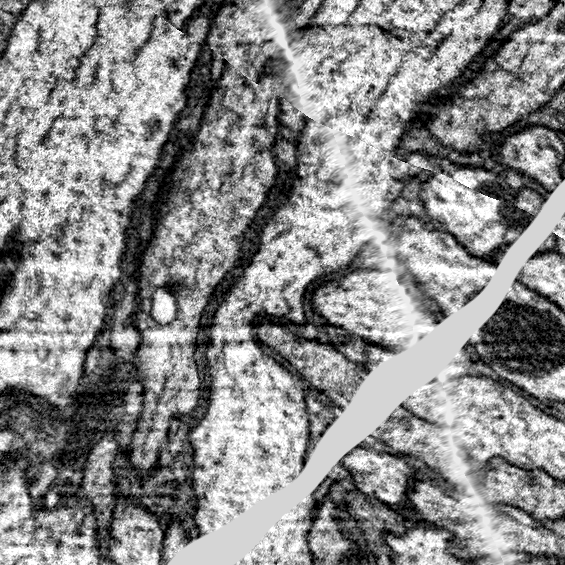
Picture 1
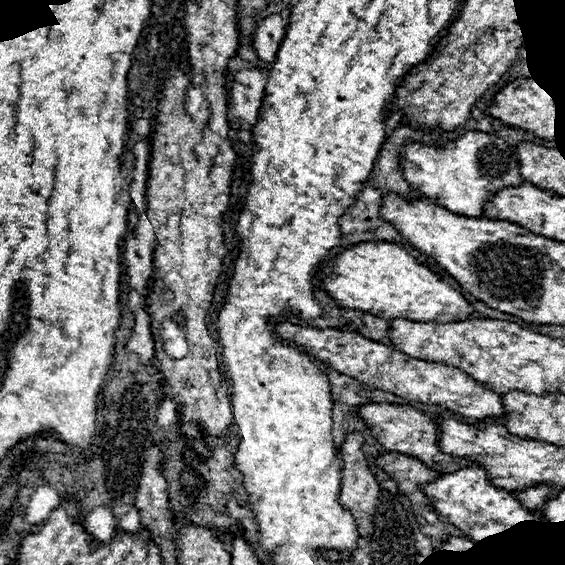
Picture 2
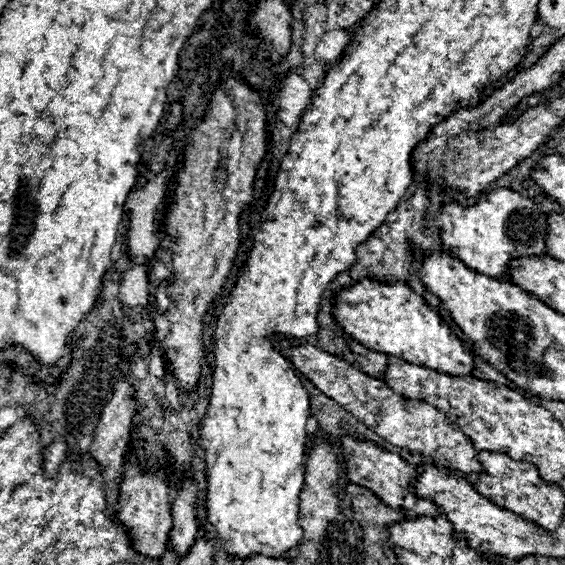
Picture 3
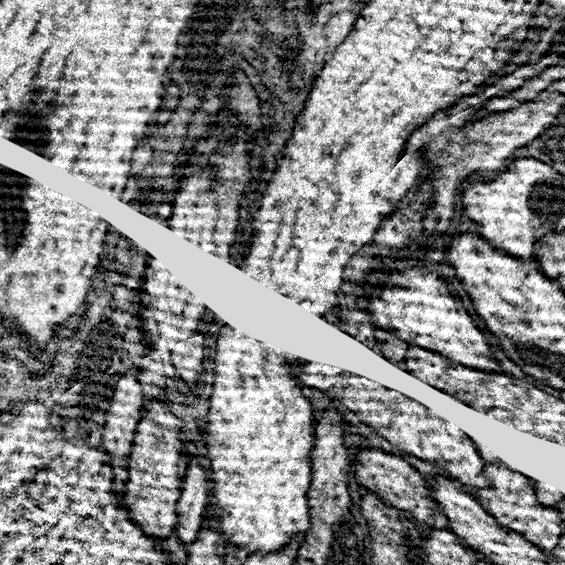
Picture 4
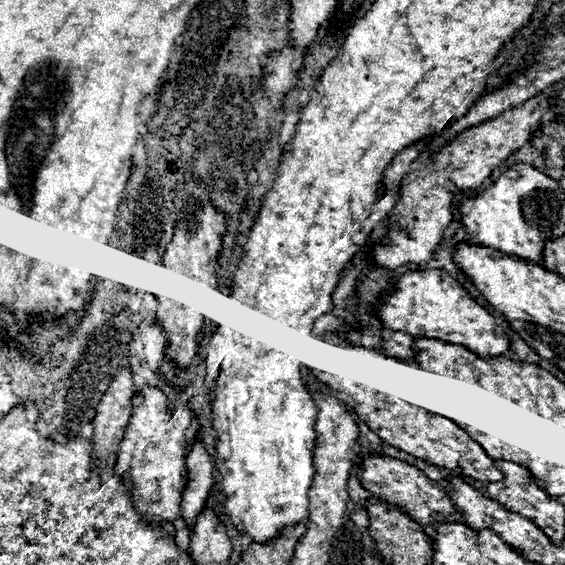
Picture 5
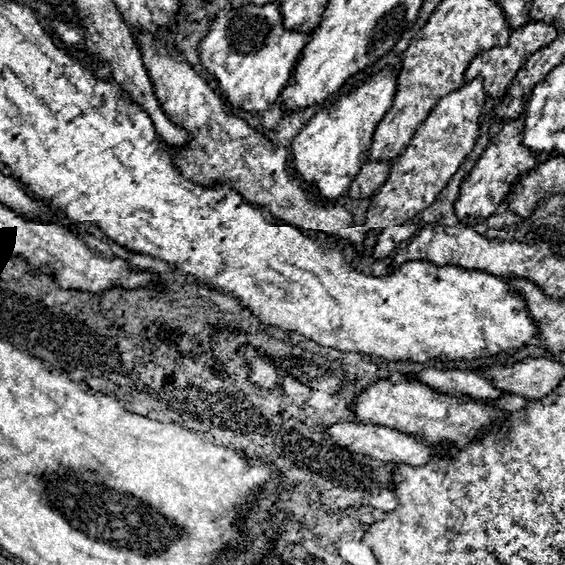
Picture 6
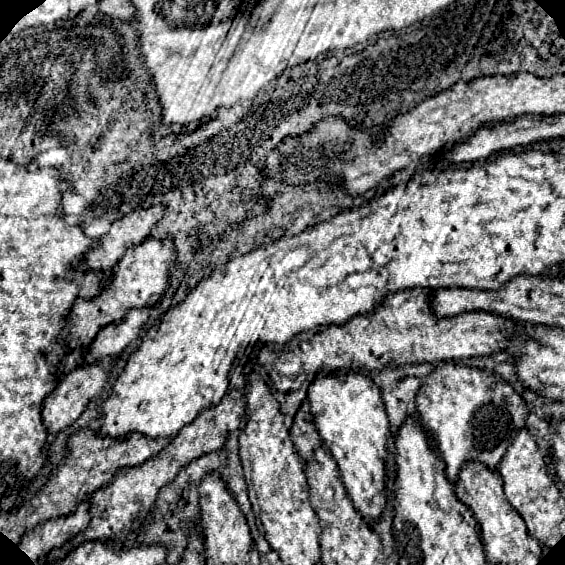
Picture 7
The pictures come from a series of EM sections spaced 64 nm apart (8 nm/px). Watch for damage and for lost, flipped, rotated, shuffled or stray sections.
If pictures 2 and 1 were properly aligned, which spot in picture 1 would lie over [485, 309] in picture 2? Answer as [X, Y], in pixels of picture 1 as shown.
[494, 372]

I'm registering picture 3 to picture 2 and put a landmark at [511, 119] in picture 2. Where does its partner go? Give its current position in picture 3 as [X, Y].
[544, 186]

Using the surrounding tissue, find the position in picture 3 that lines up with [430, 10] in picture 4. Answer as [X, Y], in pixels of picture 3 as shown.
[429, 24]

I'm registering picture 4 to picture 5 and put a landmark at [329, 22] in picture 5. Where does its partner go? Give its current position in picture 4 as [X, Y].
[336, 8]

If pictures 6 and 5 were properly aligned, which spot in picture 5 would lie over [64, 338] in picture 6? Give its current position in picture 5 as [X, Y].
[205, 55]

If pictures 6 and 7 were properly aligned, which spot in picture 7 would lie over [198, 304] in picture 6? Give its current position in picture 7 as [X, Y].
[326, 196]

